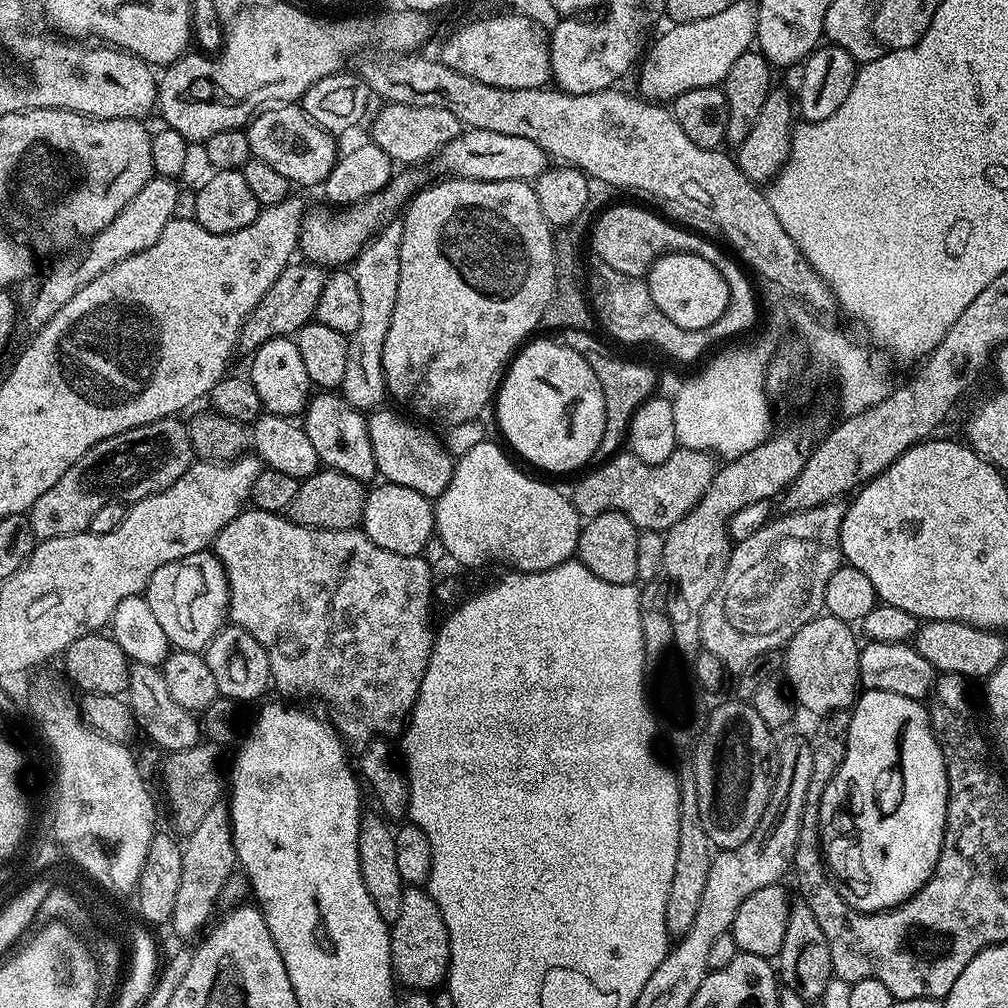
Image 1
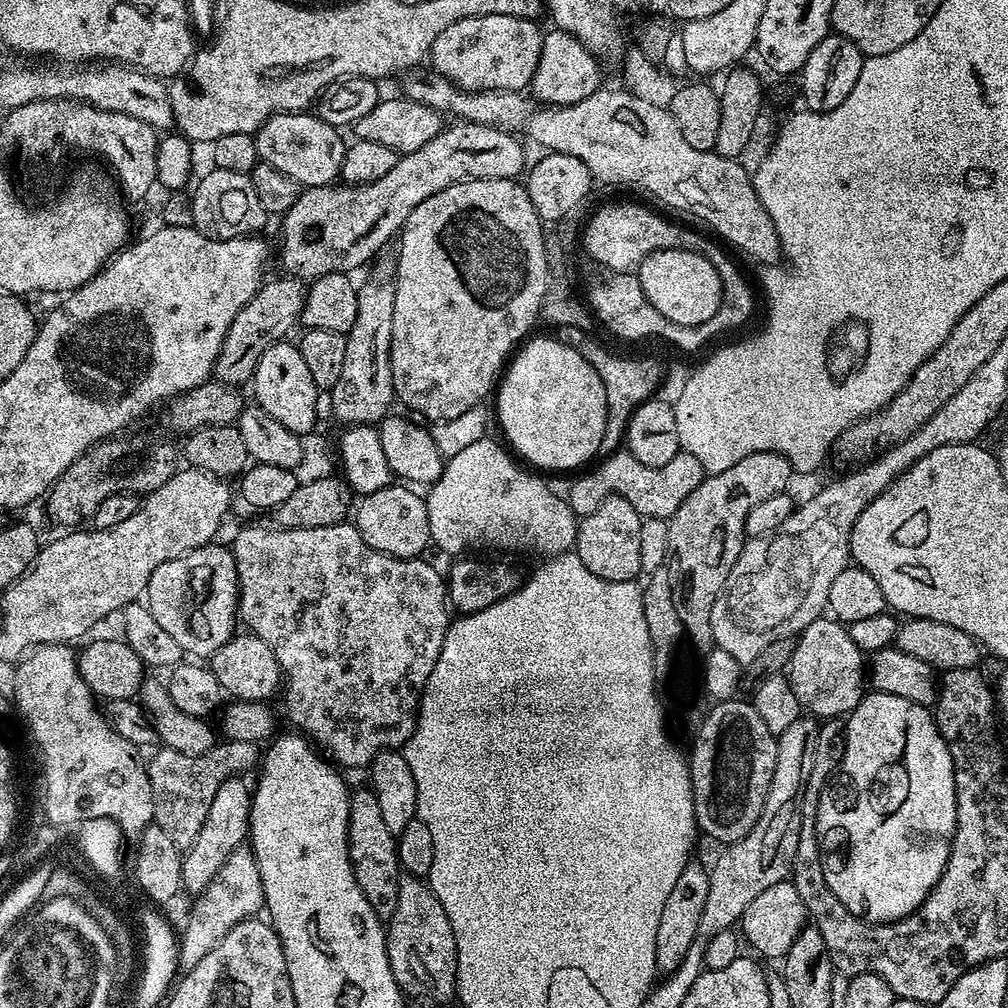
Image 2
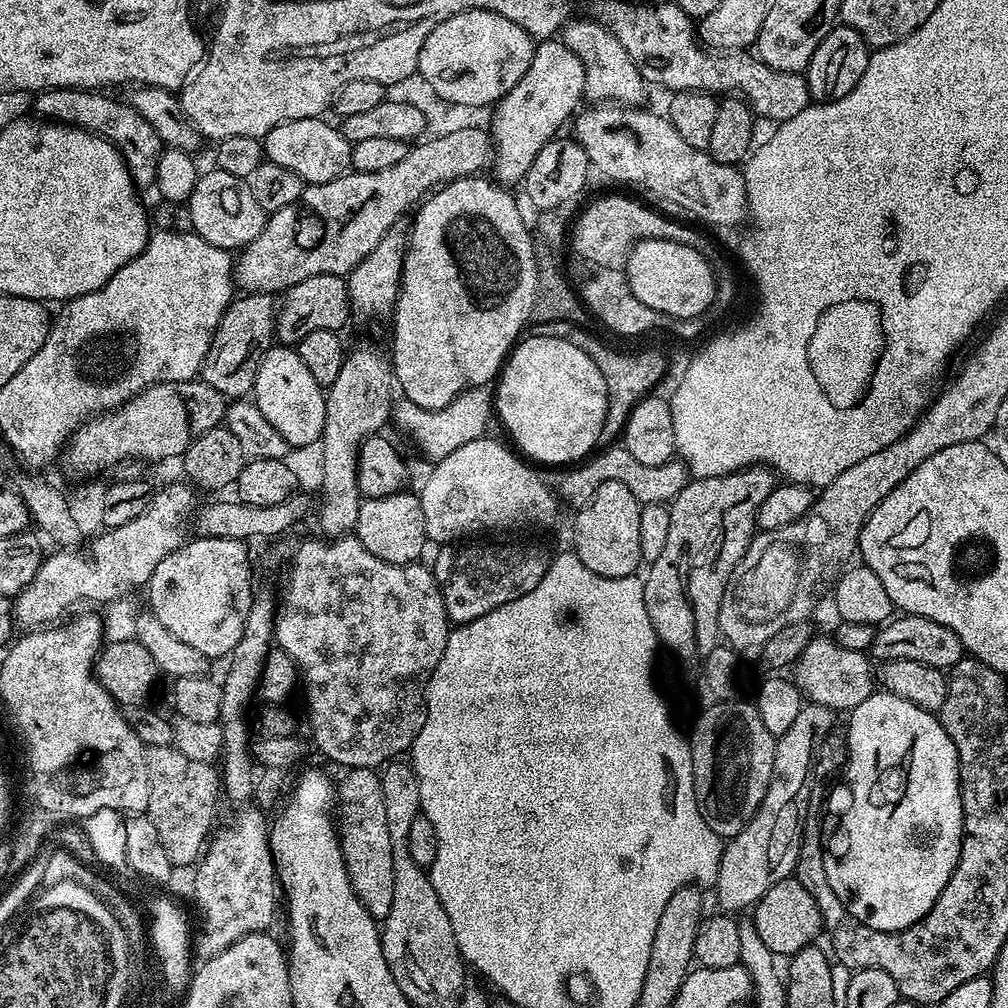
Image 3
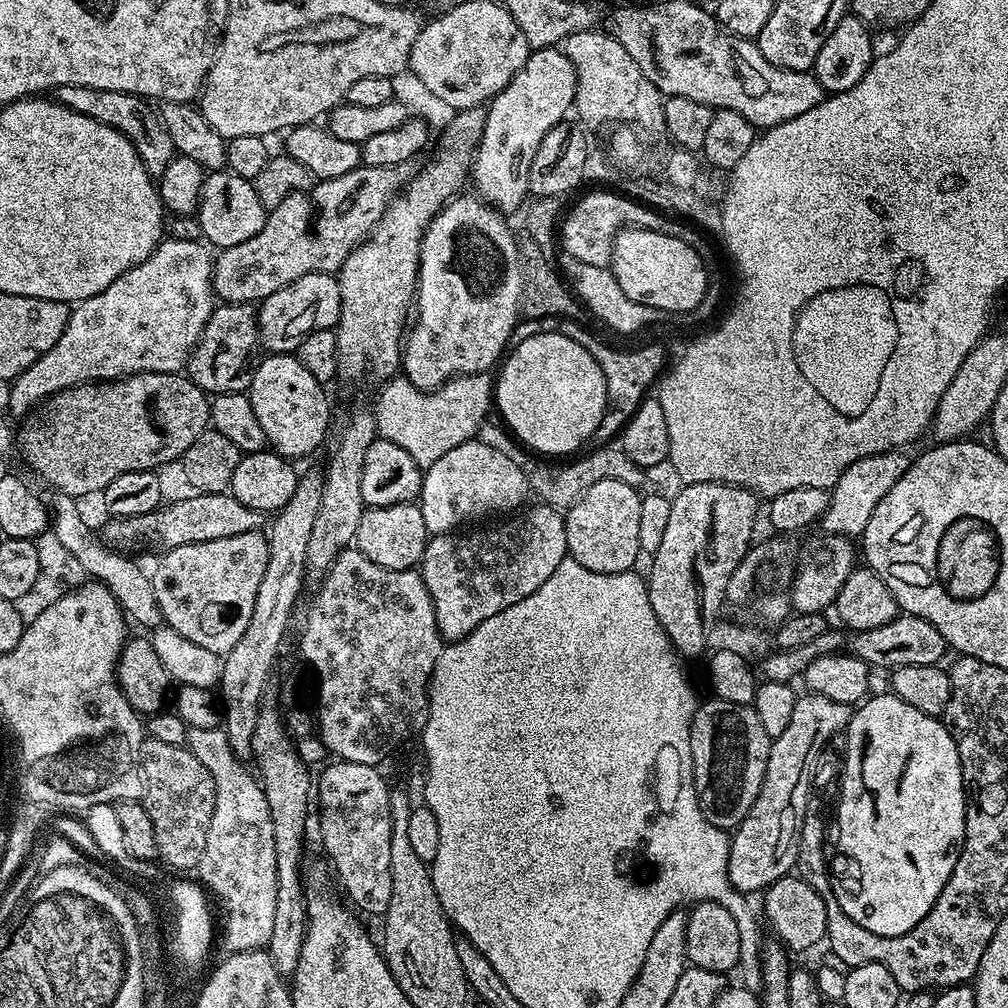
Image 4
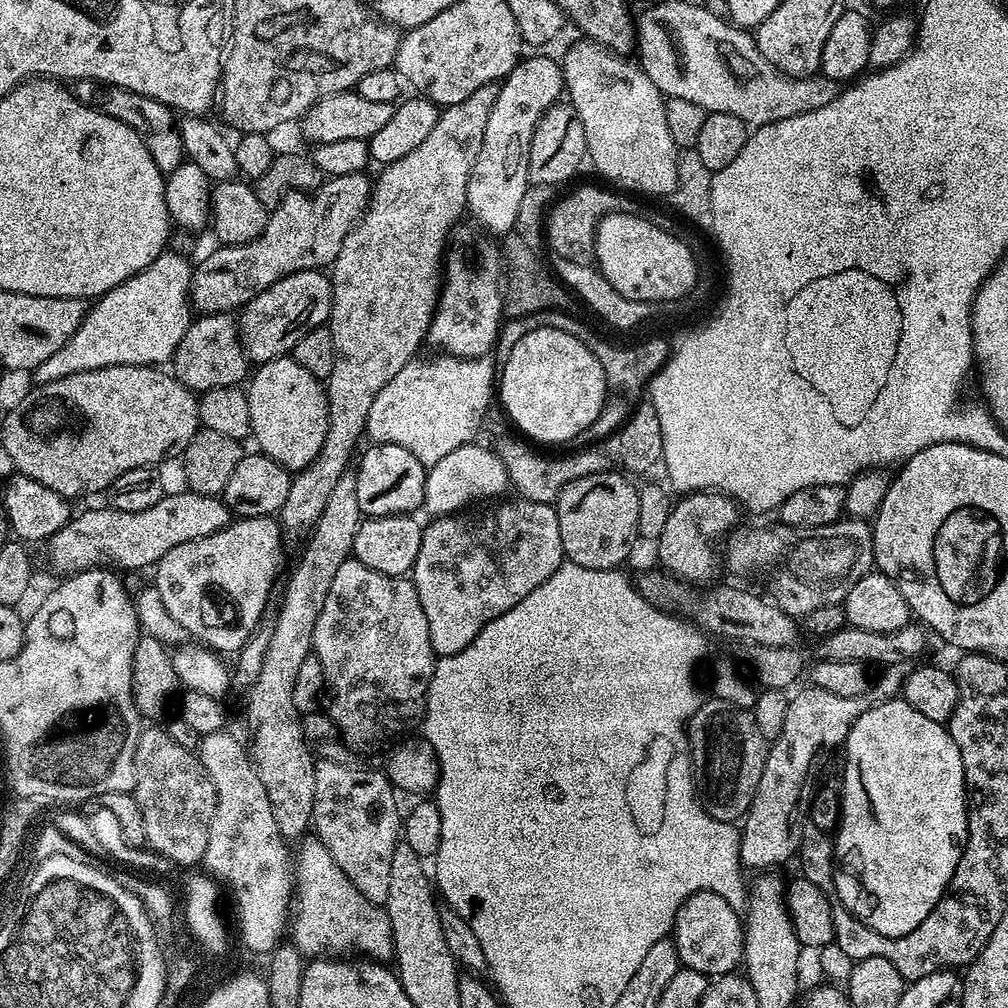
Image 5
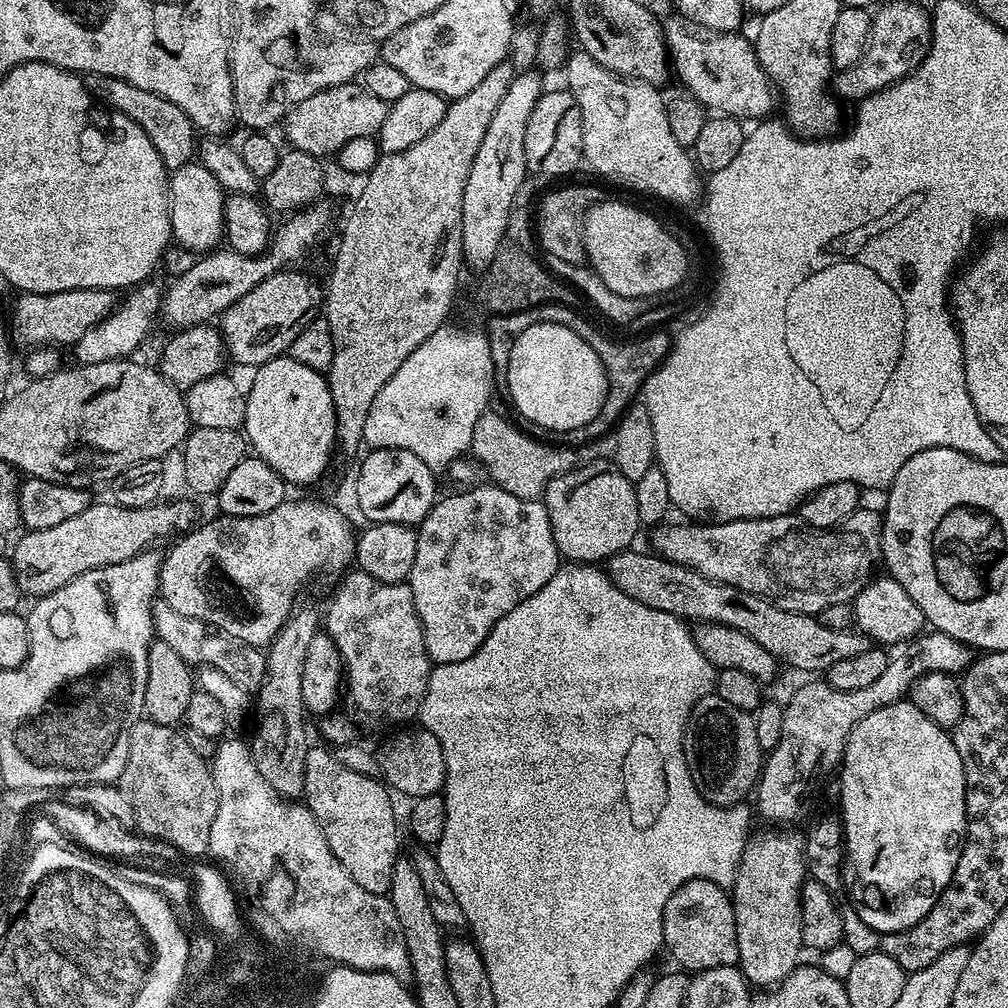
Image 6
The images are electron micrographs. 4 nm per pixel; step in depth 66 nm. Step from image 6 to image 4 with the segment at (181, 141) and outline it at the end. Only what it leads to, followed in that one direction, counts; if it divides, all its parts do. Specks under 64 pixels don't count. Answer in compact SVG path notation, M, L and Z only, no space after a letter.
M62 86L55 89L54 99L78 114L86 114L122 133L132 143L134 150L138 150L146 170L153 178L166 174L166 166L170 166L173 156L177 155L174 142L170 142L170 134L166 134L166 126L145 97L118 90L94 90L90 86Z

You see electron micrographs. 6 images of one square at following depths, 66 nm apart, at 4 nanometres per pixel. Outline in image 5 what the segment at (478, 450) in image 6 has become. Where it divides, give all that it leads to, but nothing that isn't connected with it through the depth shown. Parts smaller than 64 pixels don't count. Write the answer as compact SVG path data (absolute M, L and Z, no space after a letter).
M523 439L520 440L506 441L501 448L498 448L498 455L504 461L504 468L508 472L511 487L513 489L516 487L520 491L517 493L526 500L552 504L558 498L560 491L570 482L578 478L586 478L586 474L607 472L610 468L609 453L607 456L606 453L599 452L599 447L596 446L584 446L579 449L581 452L572 452L569 456L556 456L551 460L550 457L535 452L535 450L540 450L529 446Z

